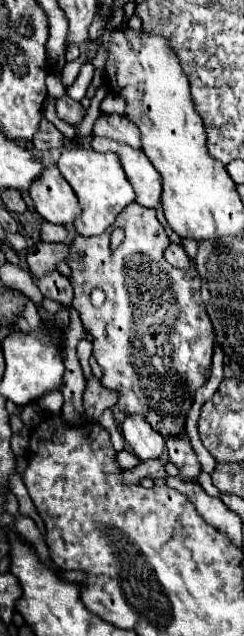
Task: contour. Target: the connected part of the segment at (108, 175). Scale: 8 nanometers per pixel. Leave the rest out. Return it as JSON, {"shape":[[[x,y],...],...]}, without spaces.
{"shape":[[[73,148],[61,154],[57,166],[61,168],[61,174],[67,178],[67,182],[71,184],[73,192],[79,198],[81,214],[75,218],[73,224],[81,236],[97,236],[105,232],[113,224],[113,220],[119,216],[119,212],[135,200],[135,190],[129,184],[121,168],[121,162],[115,154],[109,154],[109,152],[99,154],[91,148]]]}

